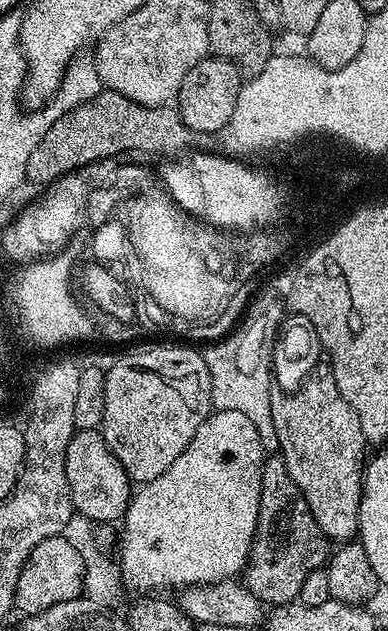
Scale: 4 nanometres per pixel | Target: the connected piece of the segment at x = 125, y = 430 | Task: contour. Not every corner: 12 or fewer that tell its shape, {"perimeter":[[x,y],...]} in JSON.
{"perimeter":[[149,346],[105,370],[101,434],[134,483],[211,413],[205,355]]}

